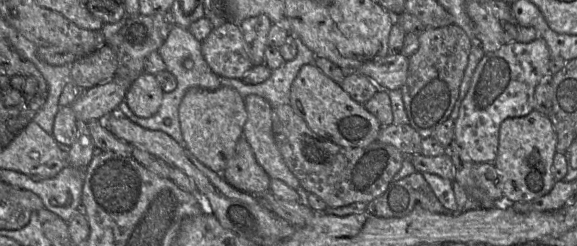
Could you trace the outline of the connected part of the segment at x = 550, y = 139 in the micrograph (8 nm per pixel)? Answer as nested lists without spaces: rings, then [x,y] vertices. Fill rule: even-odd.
[[[536,110],[523,117],[507,118],[501,123],[494,164],[503,179],[503,195],[508,204],[532,201],[552,190],[556,182],[552,174],[556,144],[557,135],[549,117]]]

